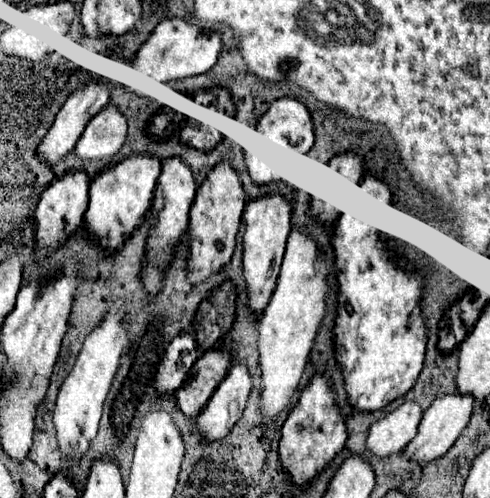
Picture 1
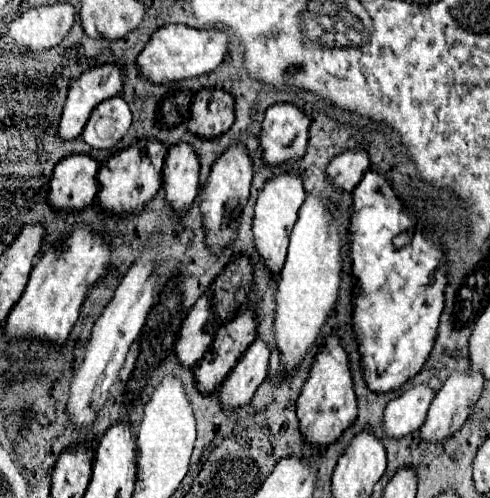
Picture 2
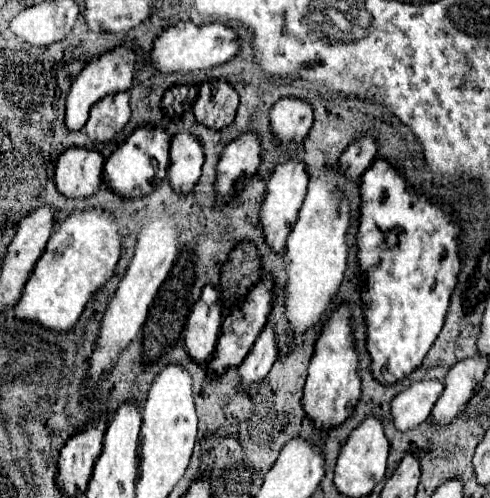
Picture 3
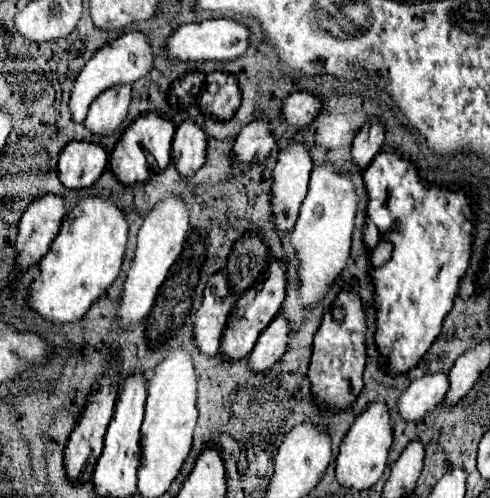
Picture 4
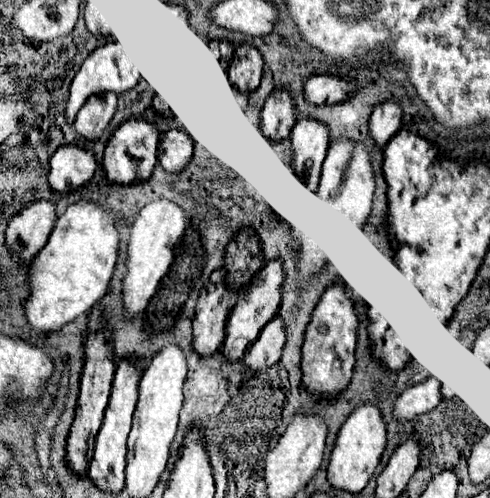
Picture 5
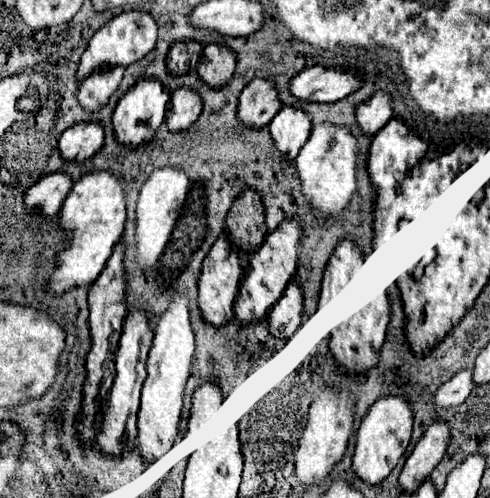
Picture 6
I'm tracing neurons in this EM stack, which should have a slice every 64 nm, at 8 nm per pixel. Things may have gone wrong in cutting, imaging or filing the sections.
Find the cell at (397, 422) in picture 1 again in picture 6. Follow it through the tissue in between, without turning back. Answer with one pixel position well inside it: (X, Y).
(458, 390)

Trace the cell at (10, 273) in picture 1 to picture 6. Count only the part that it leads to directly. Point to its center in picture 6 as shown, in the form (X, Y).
(48, 196)

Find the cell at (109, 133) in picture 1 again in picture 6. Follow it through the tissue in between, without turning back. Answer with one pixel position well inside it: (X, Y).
(98, 87)

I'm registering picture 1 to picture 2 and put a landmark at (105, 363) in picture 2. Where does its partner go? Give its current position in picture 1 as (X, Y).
(96, 377)

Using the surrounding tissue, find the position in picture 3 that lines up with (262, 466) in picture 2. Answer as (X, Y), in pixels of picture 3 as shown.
(262, 466)

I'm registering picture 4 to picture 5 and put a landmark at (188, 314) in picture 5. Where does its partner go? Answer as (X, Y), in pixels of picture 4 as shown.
(199, 304)

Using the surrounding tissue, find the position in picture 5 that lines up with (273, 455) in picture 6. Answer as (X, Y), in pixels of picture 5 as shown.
(250, 460)

